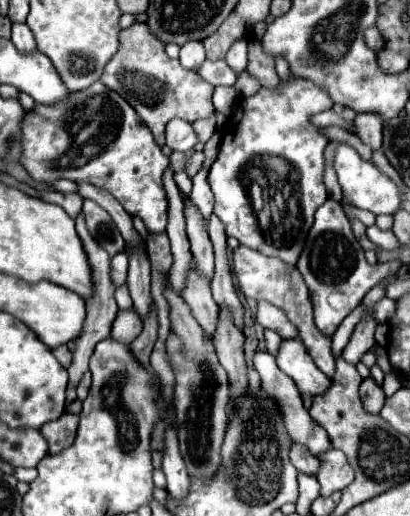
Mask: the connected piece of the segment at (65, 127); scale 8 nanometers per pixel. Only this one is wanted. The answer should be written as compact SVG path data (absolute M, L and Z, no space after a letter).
M100 81L84 91L70 93L70 97L62 101L62 105L36 105L30 113L26 113L22 121L22 149L22 167L30 173L32 179L44 183L50 183L54 179L90 181L110 191L132 217L140 217L144 221L150 233L166 231L168 199L162 179L168 167L168 157L162 155L150 129L146 129L144 121L138 117L138 113L134 113L132 105L128 105L126 99L104 87Z

